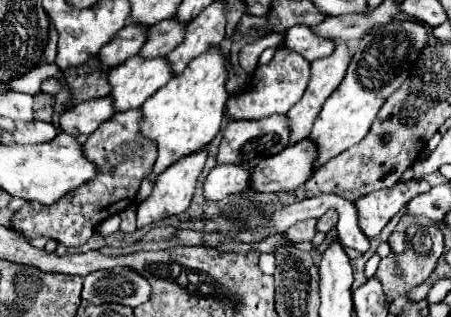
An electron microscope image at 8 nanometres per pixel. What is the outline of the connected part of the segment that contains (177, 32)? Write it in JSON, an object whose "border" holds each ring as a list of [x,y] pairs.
{"border":[[[174,17],[166,19],[164,23],[156,23],[156,27],[148,29],[146,43],[142,45],[138,55],[142,59],[154,59],[154,57],[168,55],[180,45],[180,39],[184,39],[184,27],[186,25],[176,23]]]}

